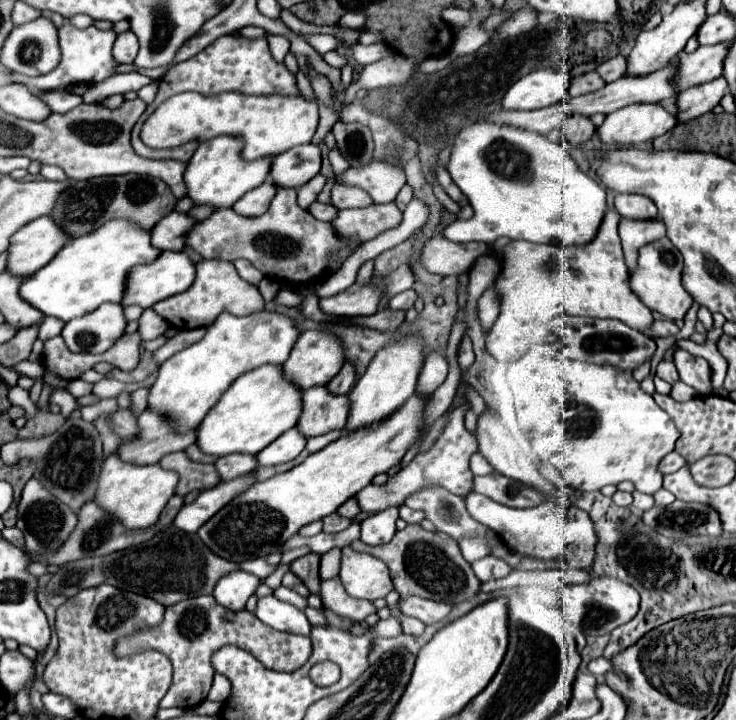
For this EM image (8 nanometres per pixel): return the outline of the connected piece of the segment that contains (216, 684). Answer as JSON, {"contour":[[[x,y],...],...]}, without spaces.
{"contour":[[[215,674],[215,680],[213,680],[213,688],[209,692],[209,700],[219,700],[219,702],[225,702],[231,694],[231,684],[225,680],[223,674]]]}

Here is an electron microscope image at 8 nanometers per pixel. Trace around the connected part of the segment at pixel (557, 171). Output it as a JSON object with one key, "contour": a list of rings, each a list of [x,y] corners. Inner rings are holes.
{"contour":[[[491,120],[471,122],[453,138],[447,170],[475,210],[475,216],[471,220],[456,220],[444,229],[443,236],[453,242],[475,240],[493,244],[499,236],[507,236],[511,240],[521,238],[541,244],[585,244],[595,236],[607,210],[605,190],[593,178],[579,170],[575,160],[567,154],[565,146],[555,144],[543,134],[525,128],[497,124]]]}

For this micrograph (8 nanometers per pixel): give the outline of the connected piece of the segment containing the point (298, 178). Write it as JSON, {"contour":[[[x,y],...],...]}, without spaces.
{"contour":[[[305,144],[277,154],[271,160],[269,180],[277,188],[301,188],[319,174],[321,152],[315,144]]]}

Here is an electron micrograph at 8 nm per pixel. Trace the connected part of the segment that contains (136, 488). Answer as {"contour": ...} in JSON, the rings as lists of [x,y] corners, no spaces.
{"contour":[[[111,454],[101,468],[97,492],[95,492],[95,502],[105,512],[113,514],[127,530],[149,528],[157,522],[161,510],[165,508],[169,498],[175,494],[177,480],[179,478],[175,472],[163,470],[159,464],[153,464],[153,466],[125,464],[117,458],[117,454]]]}

